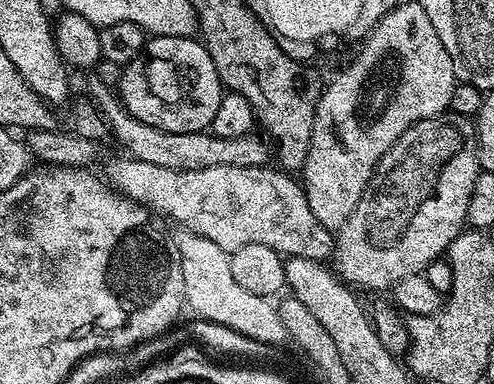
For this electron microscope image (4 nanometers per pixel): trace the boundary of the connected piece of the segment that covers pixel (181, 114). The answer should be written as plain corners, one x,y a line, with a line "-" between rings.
149,36
144,42
144,50
129,65
123,66
118,86
119,99
134,119
175,133
207,130
218,115
220,99
225,92
214,59
210,59
203,41
195,36

